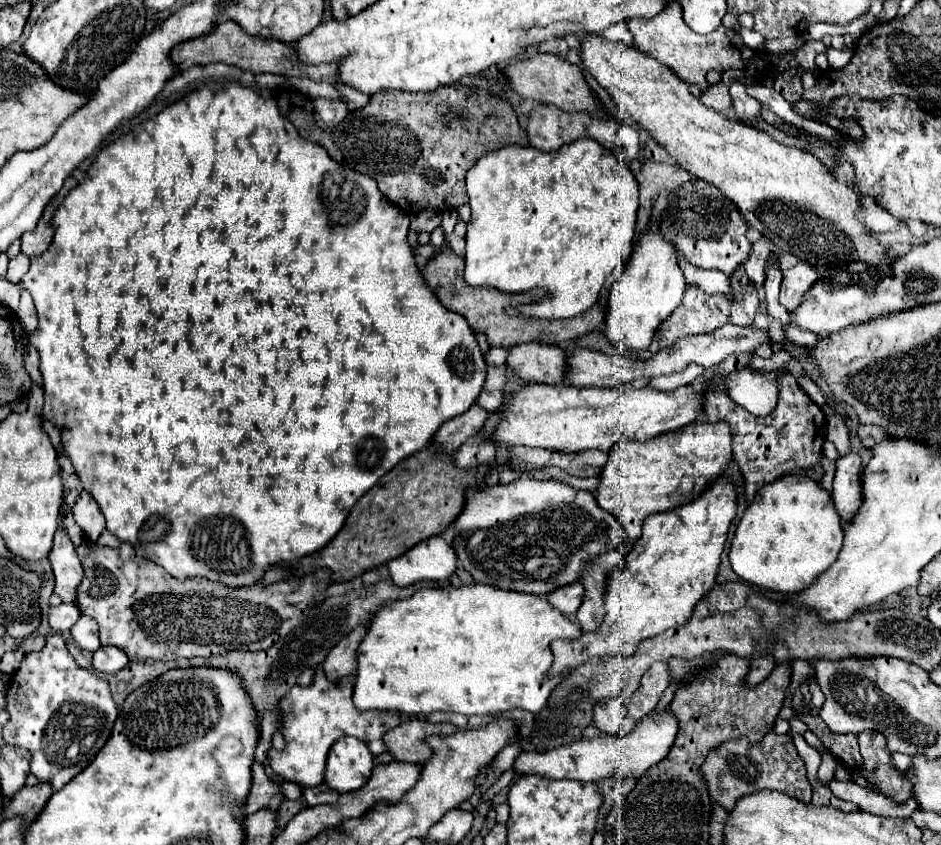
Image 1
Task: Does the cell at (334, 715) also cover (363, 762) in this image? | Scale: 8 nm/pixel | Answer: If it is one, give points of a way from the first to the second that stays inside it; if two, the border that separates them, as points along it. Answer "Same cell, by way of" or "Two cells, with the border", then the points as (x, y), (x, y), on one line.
Two cells, with the border (324, 783), (327, 754), (331, 746), (341, 738), (359, 738), (359, 740), (365, 742), (369, 752), (376, 759)

